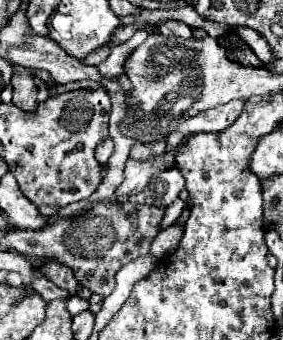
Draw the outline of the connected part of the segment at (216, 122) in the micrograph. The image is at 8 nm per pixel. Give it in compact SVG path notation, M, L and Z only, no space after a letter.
M231 101L231 103L221 105L221 107L213 107L209 111L197 113L195 117L183 121L179 125L179 129L167 137L167 149L165 151L173 151L175 147L179 147L181 139L187 135L217 133L217 131L229 127L233 123L233 119L237 119L237 115L241 113L241 107L243 107L243 101Z

